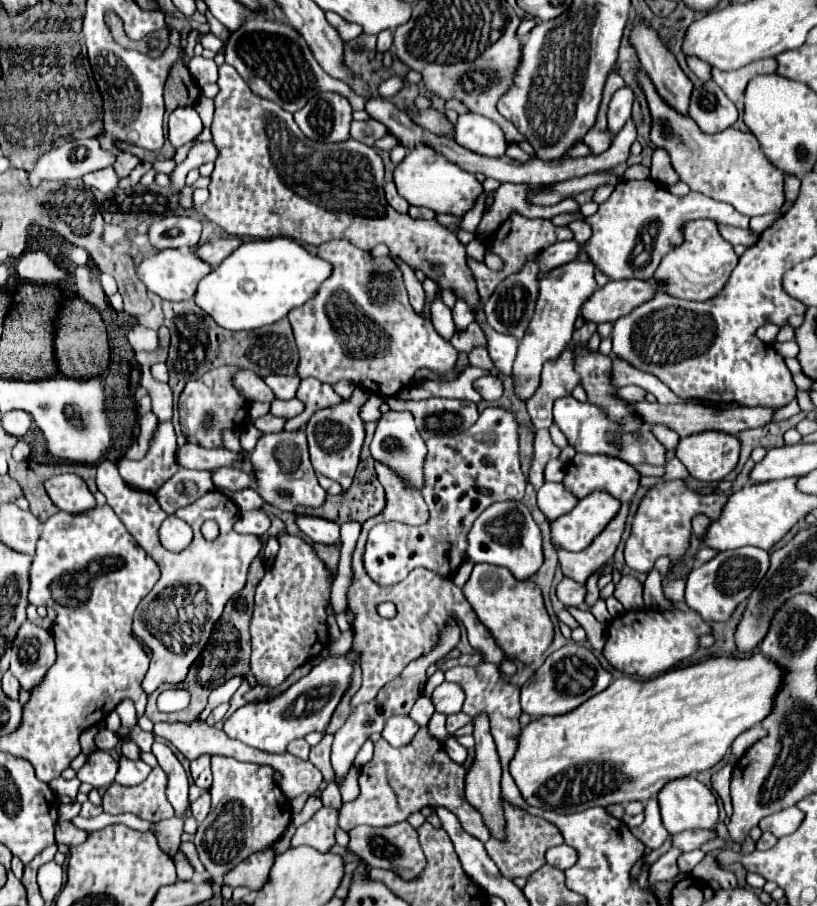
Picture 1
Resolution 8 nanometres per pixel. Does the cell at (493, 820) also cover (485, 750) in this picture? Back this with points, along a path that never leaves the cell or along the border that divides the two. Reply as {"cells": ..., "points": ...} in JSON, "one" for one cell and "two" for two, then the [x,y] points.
{"cells":"one","points":[[493,781]]}

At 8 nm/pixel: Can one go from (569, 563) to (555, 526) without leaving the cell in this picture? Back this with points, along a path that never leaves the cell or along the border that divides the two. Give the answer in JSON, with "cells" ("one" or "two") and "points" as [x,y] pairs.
{"cells":"two","points":[[556,549],[560,548],[571,552],[583,551],[592,544],[592,541],[612,521]]}

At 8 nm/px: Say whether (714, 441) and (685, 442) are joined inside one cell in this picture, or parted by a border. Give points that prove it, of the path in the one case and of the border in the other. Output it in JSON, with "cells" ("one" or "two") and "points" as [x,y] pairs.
{"cells":"one","points":[[699,441]]}

